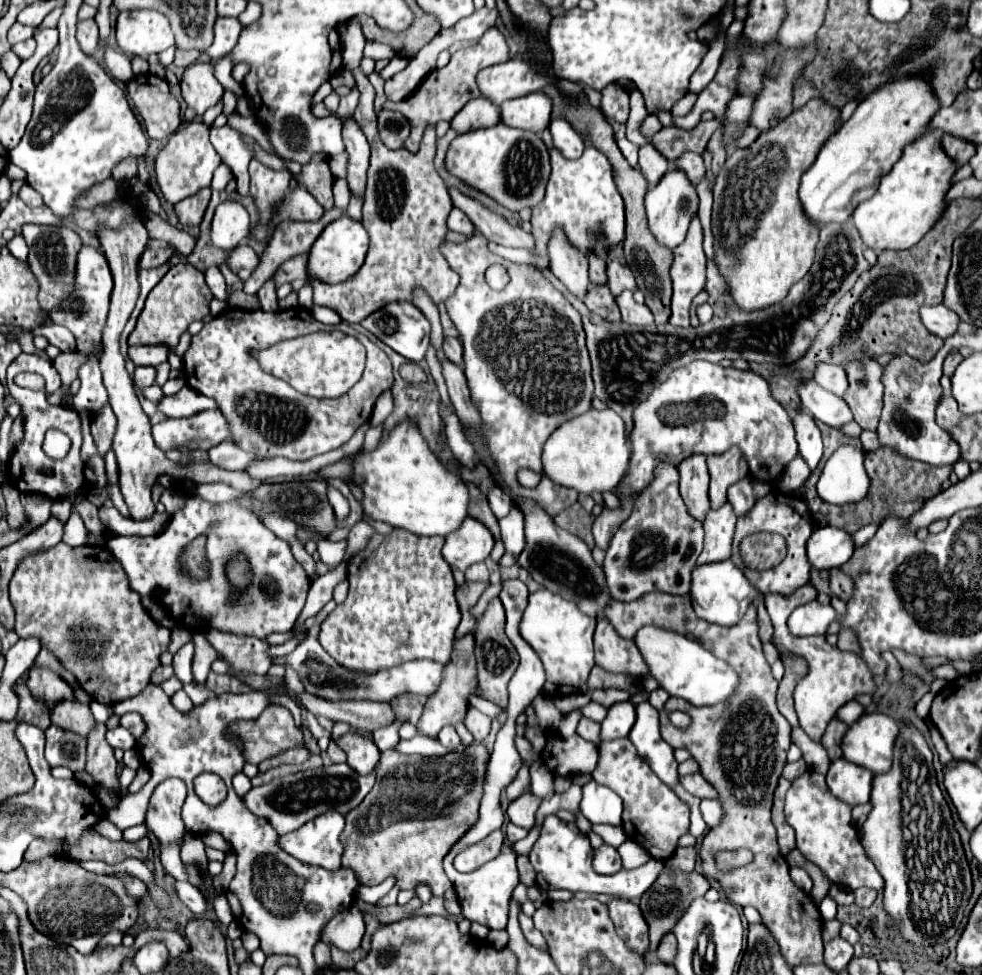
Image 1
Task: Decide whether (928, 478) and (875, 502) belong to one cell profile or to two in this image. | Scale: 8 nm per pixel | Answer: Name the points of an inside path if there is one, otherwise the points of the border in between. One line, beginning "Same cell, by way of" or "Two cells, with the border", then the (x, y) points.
Same cell, by way of (931, 481)

